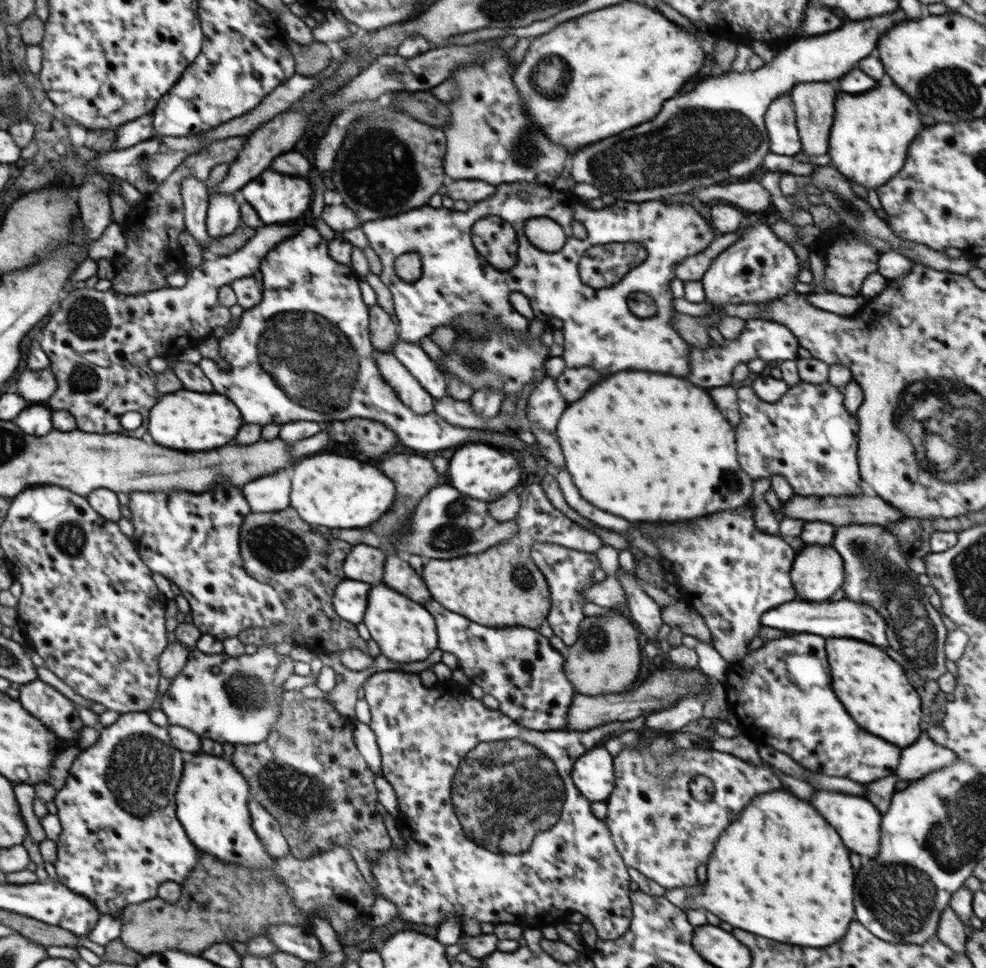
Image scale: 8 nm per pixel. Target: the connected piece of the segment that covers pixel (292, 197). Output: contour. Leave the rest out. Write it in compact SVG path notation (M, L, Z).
M262 172L258 180L242 188L242 194L258 212L260 220L264 220L264 225L298 218L308 210L312 200L312 188L306 180L276 172Z

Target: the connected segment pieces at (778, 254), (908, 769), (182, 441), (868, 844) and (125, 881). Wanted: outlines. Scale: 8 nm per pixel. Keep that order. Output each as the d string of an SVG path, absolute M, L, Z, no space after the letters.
M770 217L762 218L755 226L745 229L745 234L732 246L728 246L724 252L712 262L710 269L702 277L702 286L705 301L714 306L712 312L704 315L704 318L712 318L709 331L725 314L720 311L726 304L748 304L772 302L778 300L796 290L798 273L802 269L802 262L794 253L794 250L786 242L778 239L771 230Z
M921 731L920 738L914 745L902 749L902 756L896 774L900 780L913 781L926 773L946 767L957 758L954 751L937 744L929 738L927 731Z
M182 389L161 395L157 404L150 409L147 437L152 436L152 440L160 446L170 446L176 450L212 450L228 444L240 426L242 416L226 396Z
M818 792L812 798L812 806L816 806L816 810L828 818L828 822L836 828L836 832L840 834L844 846L848 846L848 850L860 854L860 856L868 856L874 858L880 850L880 826L882 822L882 814L870 804L866 798L860 796L850 796L850 794L838 794L838 792Z
M141 711L125 713L120 715L113 724L103 727L100 730L100 739L90 748L81 750L81 753L76 756L68 771L66 783L62 786L62 789L57 791L53 800L58 808L56 816L61 823L61 833L56 841L58 851L56 855L58 855L58 858L53 864L58 874L57 882L65 883L76 894L85 895L98 907L101 914L124 912L129 905L138 904L158 896L159 888L166 881L185 884L191 872L193 872L194 868L197 868L199 852L190 842L189 835L186 834L184 827L177 820L177 804L174 794L176 794L176 786L178 786L178 780L180 780L180 772L182 772L180 749L175 746L166 728L160 728L160 726L151 722L149 713Z

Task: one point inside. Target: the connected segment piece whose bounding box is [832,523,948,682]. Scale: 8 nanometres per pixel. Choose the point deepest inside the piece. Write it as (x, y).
(876, 572)

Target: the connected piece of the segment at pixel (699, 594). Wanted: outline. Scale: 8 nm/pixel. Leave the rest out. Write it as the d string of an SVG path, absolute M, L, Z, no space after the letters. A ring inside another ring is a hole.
M751 503L710 514L708 518L698 518L690 524L670 526L670 532L662 536L652 536L650 530L641 533L658 547L665 569L672 572L677 579L680 604L689 612L702 615L713 637L714 648L728 663L740 661L749 653L748 644L758 635L762 614L784 602L796 600L790 571L797 552L790 547L788 539L758 530Z

